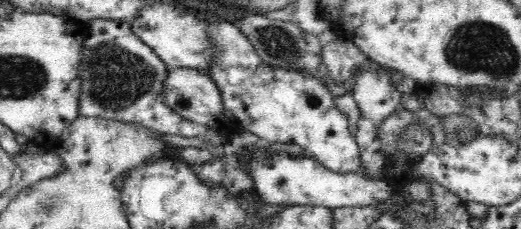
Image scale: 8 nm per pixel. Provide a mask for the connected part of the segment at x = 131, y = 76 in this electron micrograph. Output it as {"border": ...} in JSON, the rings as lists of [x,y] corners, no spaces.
{"border":[[[93,19],[88,25],[88,34],[83,42],[79,79],[81,83],[79,98],[79,115],[87,118],[110,118],[125,124],[138,124],[145,128],[175,134],[185,138],[201,138],[213,153],[221,158],[225,156],[223,144],[226,142],[224,132],[208,130],[205,125],[197,124],[171,111],[165,104],[163,83],[169,76],[168,66],[159,56],[133,34],[127,21]]]}

